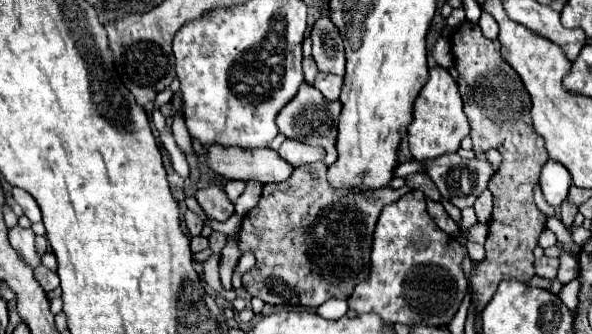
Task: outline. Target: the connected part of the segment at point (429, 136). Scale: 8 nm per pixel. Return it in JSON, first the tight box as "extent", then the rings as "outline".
{"extent":[409,67,469,161],"outline":[[[443,67],[429,69],[429,81],[413,103],[413,121],[409,125],[409,149],[415,161],[437,159],[443,153],[457,151],[463,137],[469,135],[469,123],[463,113],[463,101],[457,83]]]}

